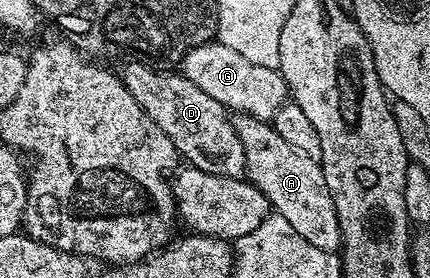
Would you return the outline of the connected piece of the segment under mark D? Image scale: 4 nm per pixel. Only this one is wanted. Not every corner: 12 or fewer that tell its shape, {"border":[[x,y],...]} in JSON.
{"border":[[130,59],[120,76],[183,162],[241,178],[231,114],[183,77]]}

